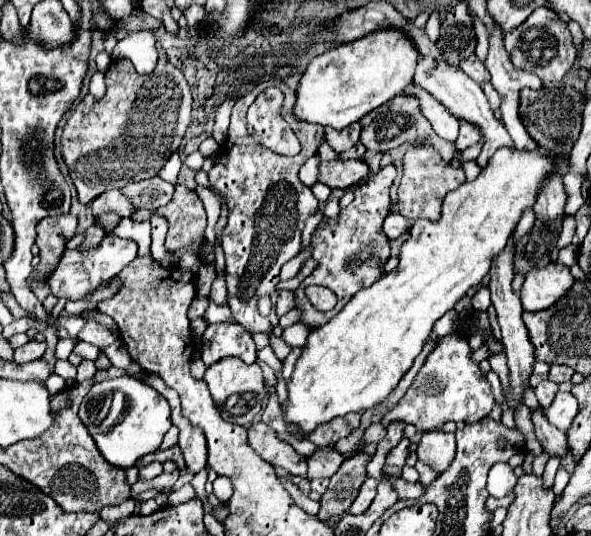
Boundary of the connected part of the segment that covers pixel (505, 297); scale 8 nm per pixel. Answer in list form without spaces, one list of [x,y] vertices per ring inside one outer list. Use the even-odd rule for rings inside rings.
[[[509,240],[509,246],[505,246],[505,250],[501,252],[501,258],[497,258],[497,262],[493,262],[493,270],[489,272],[489,276],[491,276],[491,282],[489,282],[491,304],[497,310],[497,320],[499,320],[501,336],[503,336],[501,342],[505,346],[505,356],[507,356],[509,372],[511,372],[511,394],[507,396],[507,402],[513,408],[517,402],[523,402],[523,384],[529,382],[531,366],[533,366],[535,358],[533,358],[533,346],[529,342],[525,324],[521,320],[521,312],[523,312],[521,302],[511,290],[511,280],[513,280],[513,242],[511,240]]]

